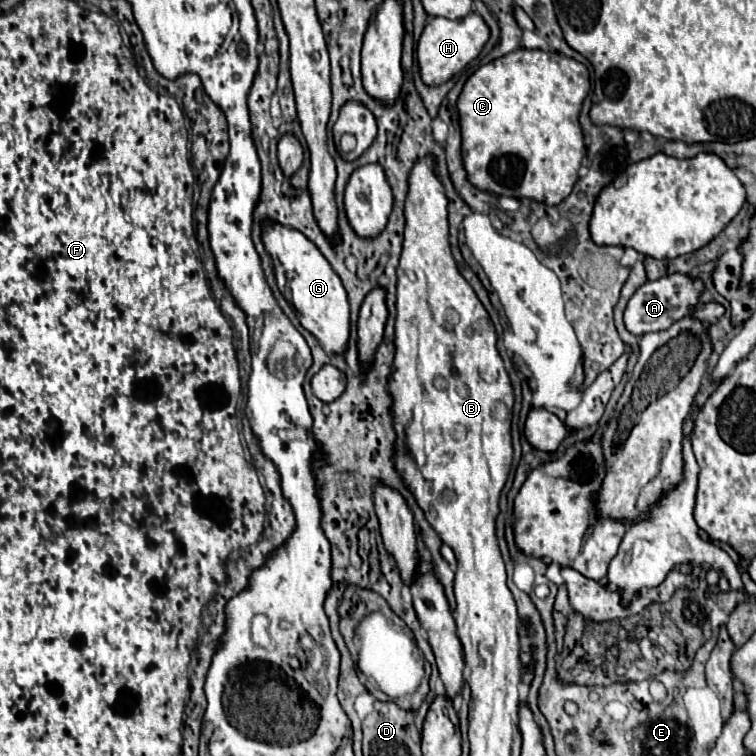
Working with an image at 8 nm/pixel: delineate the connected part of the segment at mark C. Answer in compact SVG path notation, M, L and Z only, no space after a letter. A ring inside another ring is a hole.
M517 49L479 67L465 81L457 101L463 137L461 157L469 183L497 197L527 197L543 201L545 205L561 203L571 193L581 159L585 157L583 133L577 117L589 87L589 71L583 63L539 49Z

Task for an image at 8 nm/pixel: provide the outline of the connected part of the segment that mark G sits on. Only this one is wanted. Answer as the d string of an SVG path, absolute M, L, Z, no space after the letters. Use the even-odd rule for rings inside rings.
M273 221L263 225L261 239L273 261L277 287L283 297L287 297L289 289L289 303L295 307L299 323L319 339L327 353L343 353L349 339L349 303L345 287L329 261L301 231Z

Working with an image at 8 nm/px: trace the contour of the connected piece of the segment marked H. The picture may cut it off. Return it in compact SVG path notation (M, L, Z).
M469 13L467 17L457 21L451 21L445 17L433 17L431 23L423 29L417 43L417 61L419 61L423 83L429 87L435 87L449 81L481 53L487 39L489 39L489 29L481 19L481 15L477 13Z

